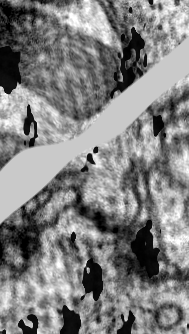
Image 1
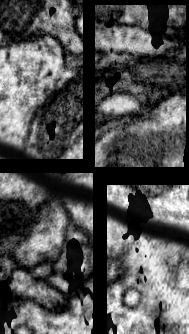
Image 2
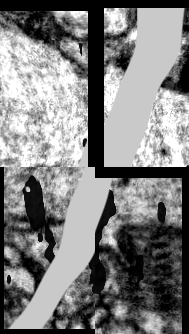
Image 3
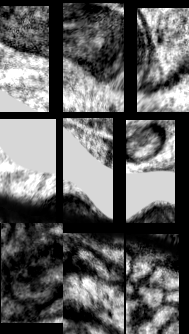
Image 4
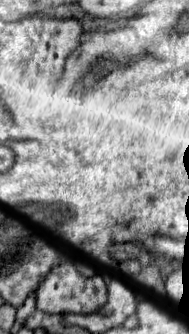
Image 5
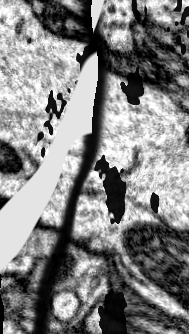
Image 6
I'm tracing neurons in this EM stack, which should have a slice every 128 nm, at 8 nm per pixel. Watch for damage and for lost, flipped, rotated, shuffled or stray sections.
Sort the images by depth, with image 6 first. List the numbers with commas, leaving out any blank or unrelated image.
6, 3, 5, 4, 2, 1

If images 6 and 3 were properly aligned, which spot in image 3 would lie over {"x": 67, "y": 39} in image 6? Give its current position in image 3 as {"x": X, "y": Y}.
{"x": 41, "y": 47}

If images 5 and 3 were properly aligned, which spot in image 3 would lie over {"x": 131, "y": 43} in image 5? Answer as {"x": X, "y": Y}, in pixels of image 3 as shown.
{"x": 7, "y": 44}

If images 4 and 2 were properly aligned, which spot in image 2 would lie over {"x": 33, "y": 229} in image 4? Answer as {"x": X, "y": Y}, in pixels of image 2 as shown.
{"x": 142, "y": 303}

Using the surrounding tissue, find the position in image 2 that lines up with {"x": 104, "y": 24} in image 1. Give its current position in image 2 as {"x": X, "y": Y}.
{"x": 50, "y": 114}

